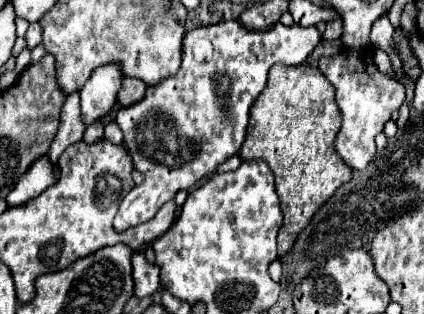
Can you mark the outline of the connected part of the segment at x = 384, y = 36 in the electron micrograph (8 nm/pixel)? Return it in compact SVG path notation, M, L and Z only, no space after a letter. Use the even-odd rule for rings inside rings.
M381 16L381 18L375 20L375 24L373 24L371 42L373 42L375 48L383 48L385 52L389 52L389 56L393 58L395 72L401 74L401 76L405 76L405 72L401 70L401 60L399 60L399 56L397 56L395 50L393 50L393 32L395 32L395 30L393 30L389 18L387 18L387 16Z

